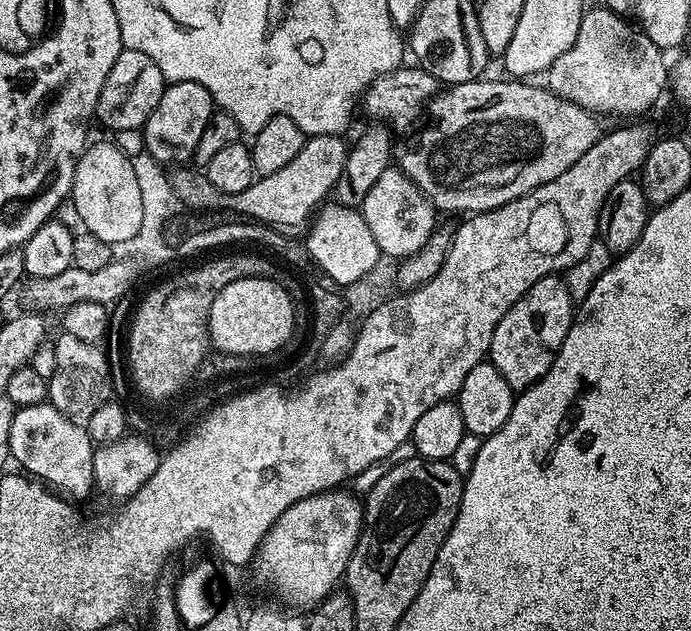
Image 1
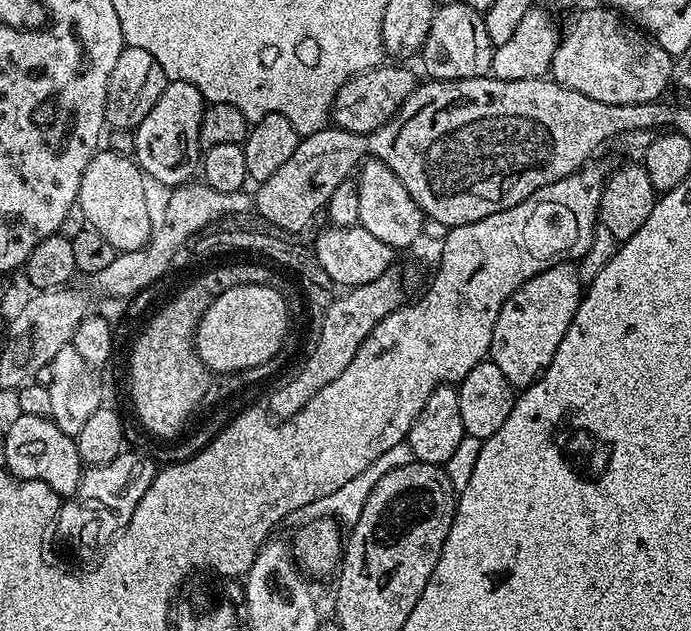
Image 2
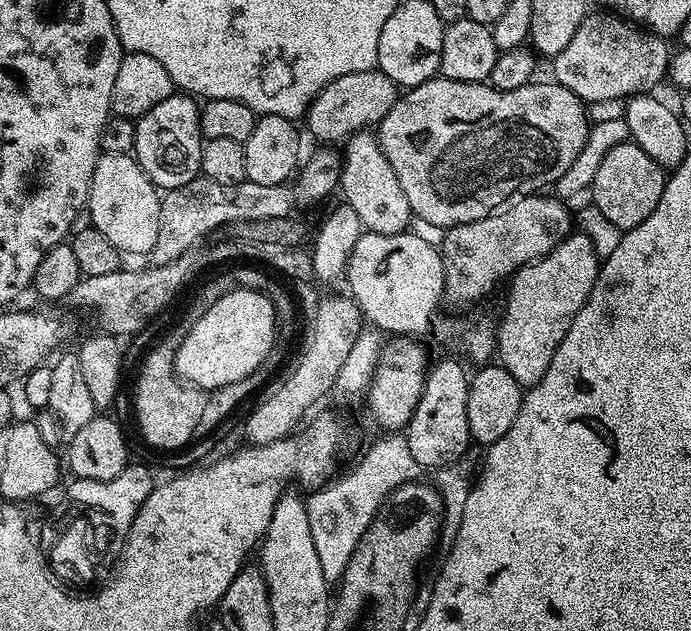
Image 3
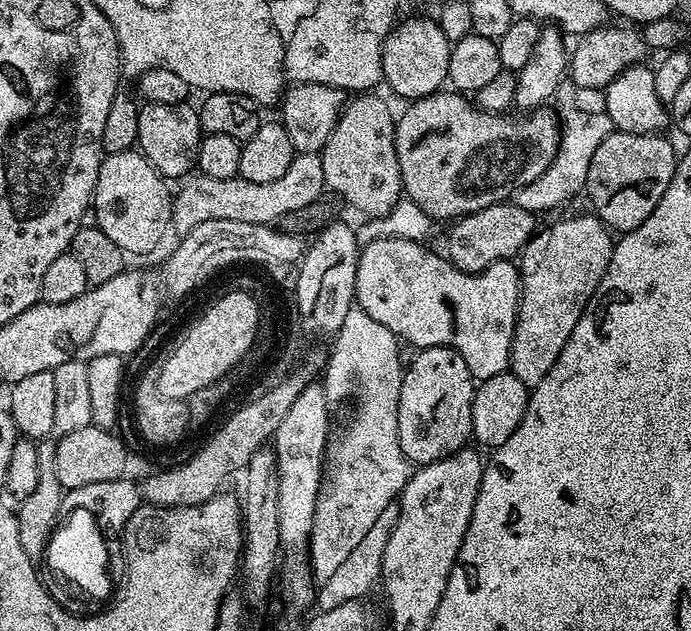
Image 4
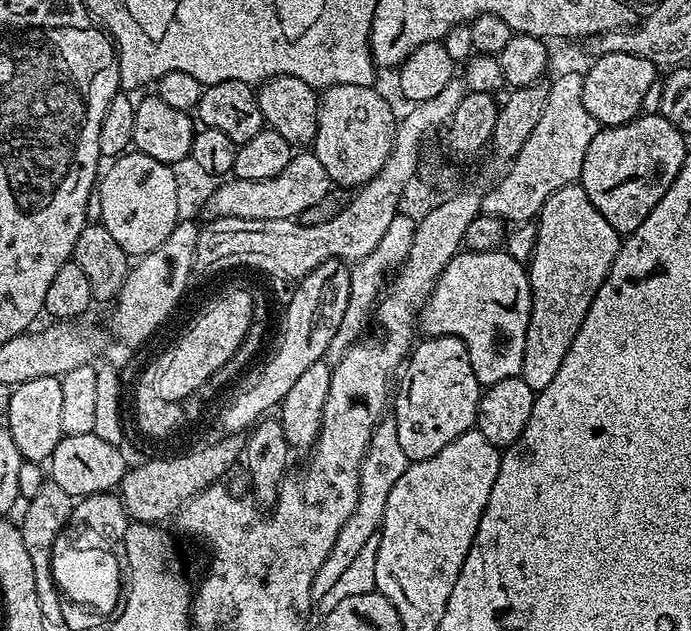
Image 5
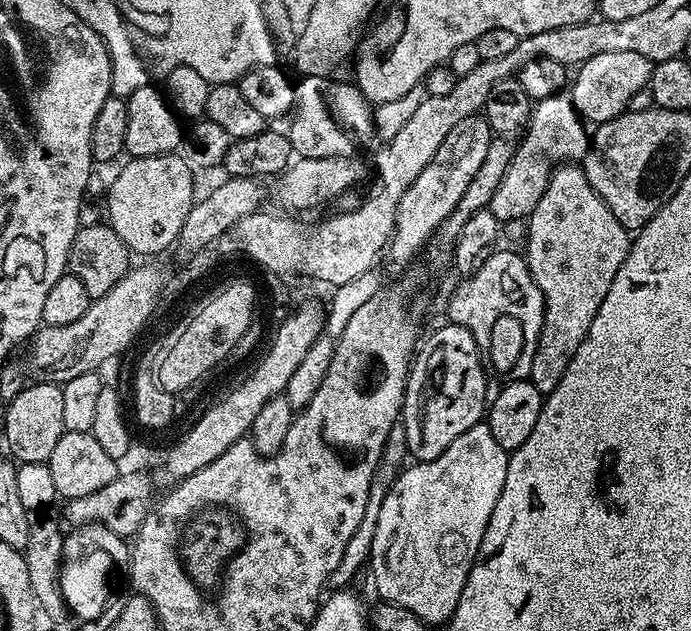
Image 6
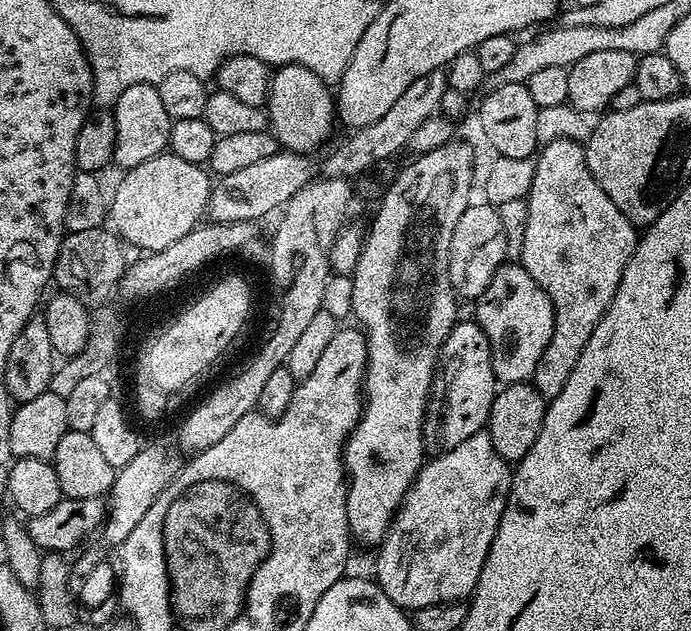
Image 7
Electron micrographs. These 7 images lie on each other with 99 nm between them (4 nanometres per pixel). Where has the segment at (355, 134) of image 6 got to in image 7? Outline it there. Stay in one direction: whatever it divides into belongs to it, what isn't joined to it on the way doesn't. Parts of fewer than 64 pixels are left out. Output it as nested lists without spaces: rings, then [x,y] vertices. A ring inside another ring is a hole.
[[[282,64],[273,71],[266,111],[268,127],[281,149],[301,154],[312,154],[315,148],[322,147],[332,132],[332,123],[338,120],[333,89],[318,74],[297,64]]]

